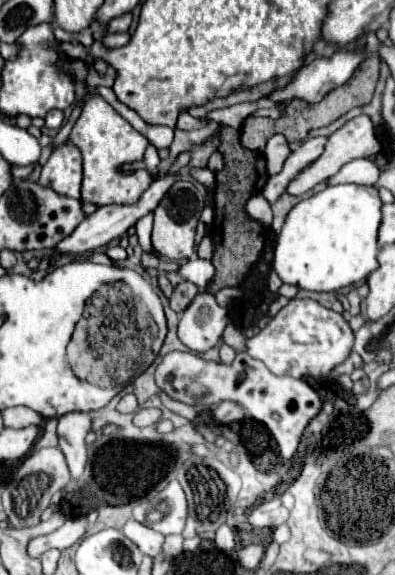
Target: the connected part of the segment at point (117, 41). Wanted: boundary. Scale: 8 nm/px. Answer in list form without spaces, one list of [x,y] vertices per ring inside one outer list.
[[[106,33],[104,39],[102,39],[102,43],[108,45],[108,47],[122,47],[122,45],[128,43],[128,39],[130,39],[128,33],[114,33],[114,35]]]

